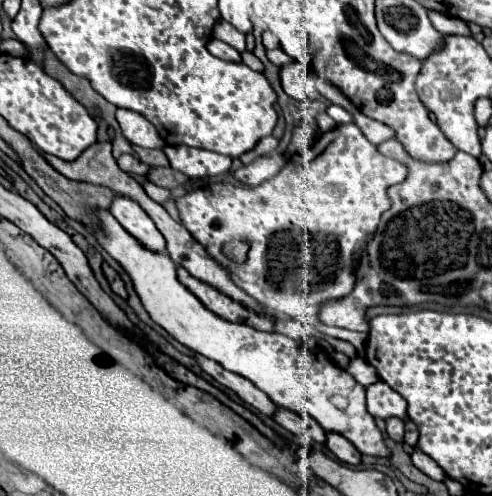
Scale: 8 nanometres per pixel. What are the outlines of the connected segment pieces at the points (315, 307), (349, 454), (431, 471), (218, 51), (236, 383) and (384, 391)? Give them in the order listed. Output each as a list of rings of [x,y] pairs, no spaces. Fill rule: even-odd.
[[[356,124],[336,126],[336,128],[330,130],[328,134],[330,134],[330,136],[322,136],[322,138],[318,140],[318,148],[312,148],[312,150],[308,150],[308,152],[304,154],[304,158],[306,158],[304,162],[296,162],[296,160],[288,162],[274,178],[262,182],[262,184],[256,186],[256,188],[240,186],[240,184],[226,184],[226,182],[210,184],[210,186],[206,186],[206,188],[192,190],[192,192],[184,194],[182,198],[178,198],[178,200],[176,200],[176,208],[178,208],[178,214],[180,214],[180,222],[188,228],[188,232],[208,250],[208,254],[210,254],[220,266],[228,268],[228,272],[232,274],[232,280],[236,280],[236,286],[240,286],[240,288],[242,288],[244,292],[248,292],[254,300],[258,300],[268,312],[272,312],[272,314],[276,314],[276,316],[294,318],[294,320],[298,320],[300,324],[310,326],[310,328],[316,328],[316,330],[322,332],[322,334],[328,334],[328,336],[346,340],[346,342],[350,342],[350,344],[358,350],[358,354],[362,354],[362,358],[364,358],[364,342],[366,342],[368,334],[362,334],[362,332],[348,332],[348,330],[344,330],[344,328],[330,328],[330,326],[324,326],[324,324],[318,320],[318,314],[320,314],[320,306],[324,306],[328,300],[340,300],[340,298],[348,296],[348,294],[354,290],[354,284],[358,282],[358,270],[360,270],[360,268],[358,268],[358,258],[360,258],[360,264],[362,264],[362,258],[366,256],[366,246],[368,246],[368,242],[370,242],[370,240],[374,238],[374,234],[376,234],[376,228],[378,228],[378,222],[380,222],[382,212],[386,212],[386,210],[392,206],[392,204],[390,204],[390,198],[388,198],[388,188],[394,186],[394,184],[400,184],[400,182],[406,178],[408,170],[406,170],[398,160],[388,158],[388,156],[382,156],[382,154],[378,152],[378,148],[376,148],[372,142],[368,142],[368,138],[360,132],[360,128],[358,128]],[[294,236],[296,236],[296,268],[294,268]],[[232,240],[248,242],[250,250],[248,250],[248,260],[246,260],[244,264],[230,262],[230,260],[224,256],[222,246],[224,246],[226,242],[232,242]]]
[[[328,434],[328,442],[326,442],[328,450],[332,454],[336,454],[342,462],[346,464],[352,464],[352,466],[358,466],[362,462],[362,454],[346,440],[346,438],[340,438],[336,434]]]
[[[418,450],[412,454],[412,462],[414,462],[414,466],[416,466],[420,472],[424,472],[426,476],[430,476],[432,480],[444,480],[444,478],[446,478],[444,470],[442,470],[432,458],[428,458],[426,454],[420,454]]]
[[[212,38],[208,42],[208,52],[214,54],[214,56],[218,56],[218,58],[222,58],[222,60],[240,62],[240,54],[236,54],[236,50],[232,50],[232,46],[228,46],[228,44],[224,44],[224,42],[216,40],[216,38]]]
[[[196,354],[196,360],[200,362],[200,368],[202,368],[208,376],[212,376],[218,384],[222,384],[222,386],[230,388],[232,392],[236,392],[246,404],[254,406],[254,408],[260,410],[262,414],[268,414],[270,418],[274,416],[276,406],[270,402],[270,398],[268,398],[262,390],[258,390],[256,386],[248,384],[246,378],[240,378],[238,374],[232,374],[232,372],[224,370],[222,366],[216,366],[216,362],[212,362],[210,358],[200,358],[200,354]]]
[[[378,380],[376,384],[366,388],[366,402],[368,402],[368,412],[374,418],[390,418],[390,416],[398,416],[398,418],[406,418],[406,402],[400,394],[396,394],[386,382]]]

